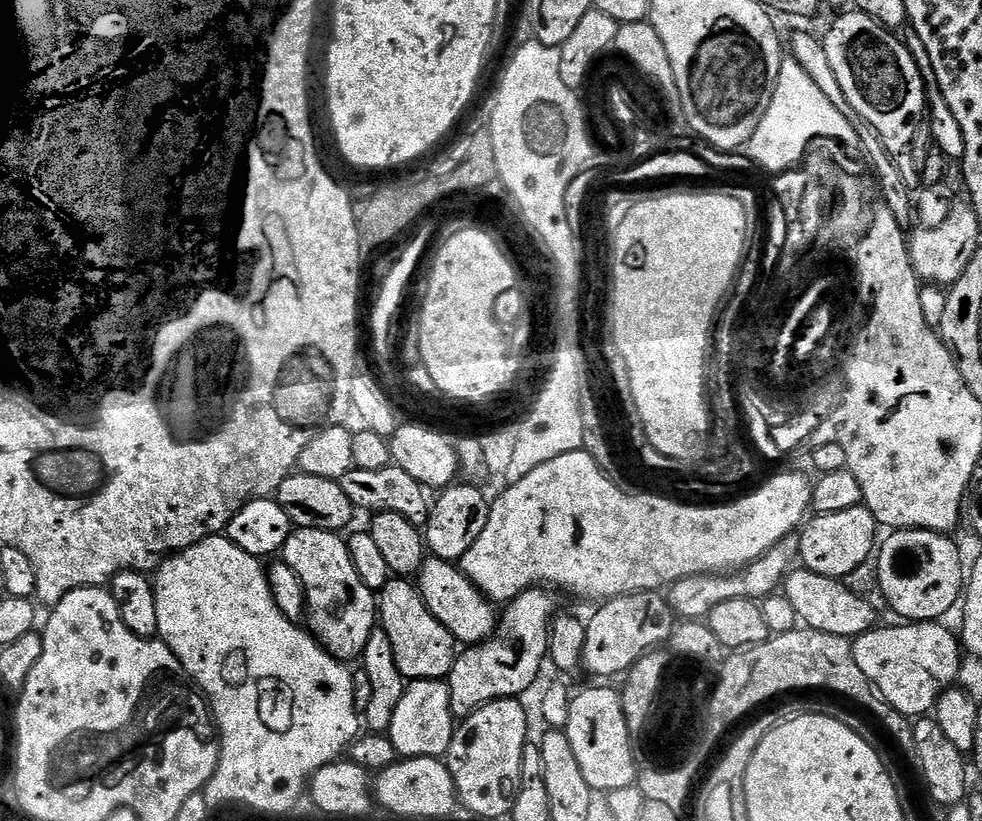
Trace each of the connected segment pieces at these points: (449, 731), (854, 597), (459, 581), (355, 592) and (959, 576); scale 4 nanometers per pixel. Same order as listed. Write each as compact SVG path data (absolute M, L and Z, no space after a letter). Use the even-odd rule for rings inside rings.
M413 680L404 689L402 702L398 702L398 710L394 710L394 718L386 735L392 741L397 757L444 758L450 750L450 742L453 734L456 733L456 726L457 721L452 715L447 683L442 680Z
M803 566L788 573L782 585L782 594L790 598L794 610L798 610L801 621L815 632L855 638L869 632L878 624L878 608L871 604L871 599L852 593L844 580L814 574Z
M435 558L425 559L418 573L418 587L430 614L450 630L461 645L483 644L498 627L498 612L488 597L474 587L472 580L455 563Z
M296 528L284 544L282 560L298 574L304 587L307 631L335 660L359 661L378 628L378 600L366 582L358 578L347 539L326 530Z
M922 528L896 530L888 541L881 543L875 557L879 576L879 591L884 591L887 607L905 616L908 622L936 622L950 606L961 599L966 588L966 575L962 572L959 550L955 539L938 532L925 532Z

